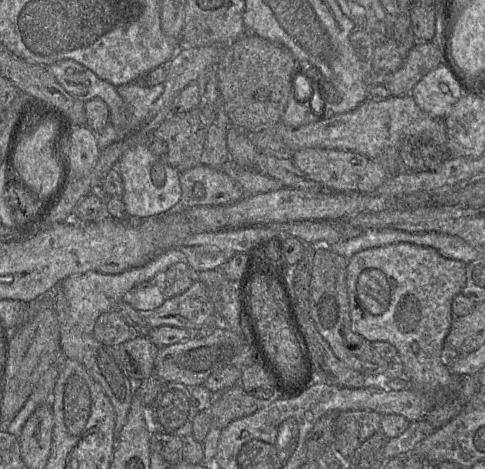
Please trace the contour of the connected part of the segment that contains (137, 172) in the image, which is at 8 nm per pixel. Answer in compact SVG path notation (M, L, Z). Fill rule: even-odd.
M146 145L127 149L115 167L123 180L122 201L127 215L133 220L145 220L172 210L181 199L180 172L155 155Z

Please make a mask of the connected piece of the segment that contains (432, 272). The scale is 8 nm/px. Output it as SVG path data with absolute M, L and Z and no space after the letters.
M396 243L379 247L368 248L354 254L347 265L346 282L350 305L351 328L353 332L363 336L370 342L385 341L392 344L398 352L398 359L403 365L403 372L407 376L412 389L430 397L436 398L436 405L432 406L426 417L421 420L426 420L432 424L436 429L441 428L453 418L455 418L463 409L463 403L459 399L459 390L461 379L464 375L456 375L452 373L446 366L446 354L444 349L444 341L448 335L451 325L454 320L452 313L452 302L455 296L460 294L466 283L466 266L467 264L444 257L436 249L431 247L424 247L411 243Z

